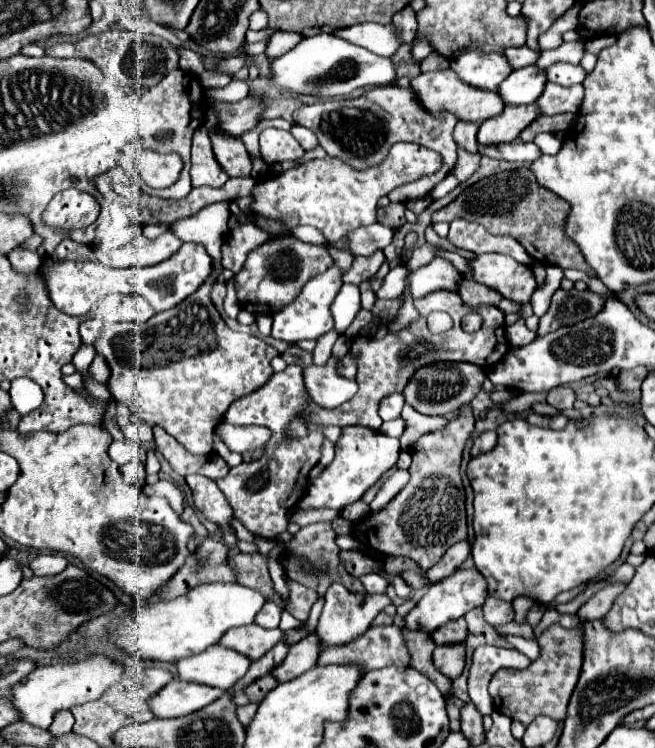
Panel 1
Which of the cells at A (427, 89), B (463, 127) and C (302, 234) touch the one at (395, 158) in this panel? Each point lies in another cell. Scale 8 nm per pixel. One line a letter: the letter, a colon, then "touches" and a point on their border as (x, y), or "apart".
A: apart
B: apart
C: touches (313, 227)

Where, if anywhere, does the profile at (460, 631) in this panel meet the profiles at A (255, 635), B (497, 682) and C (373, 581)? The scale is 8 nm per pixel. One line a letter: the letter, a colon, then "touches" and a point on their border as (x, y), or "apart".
A: apart
B: apart
C: apart

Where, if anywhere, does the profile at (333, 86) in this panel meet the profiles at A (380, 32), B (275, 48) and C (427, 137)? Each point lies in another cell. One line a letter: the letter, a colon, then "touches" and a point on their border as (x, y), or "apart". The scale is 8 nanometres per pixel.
A: touches (360, 46)
B: touches (289, 50)
C: touches (380, 86)

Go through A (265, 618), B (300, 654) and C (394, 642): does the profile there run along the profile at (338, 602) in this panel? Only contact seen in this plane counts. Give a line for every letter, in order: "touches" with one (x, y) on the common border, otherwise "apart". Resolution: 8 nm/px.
A: apart
B: touches (320, 638)
C: touches (350, 641)

